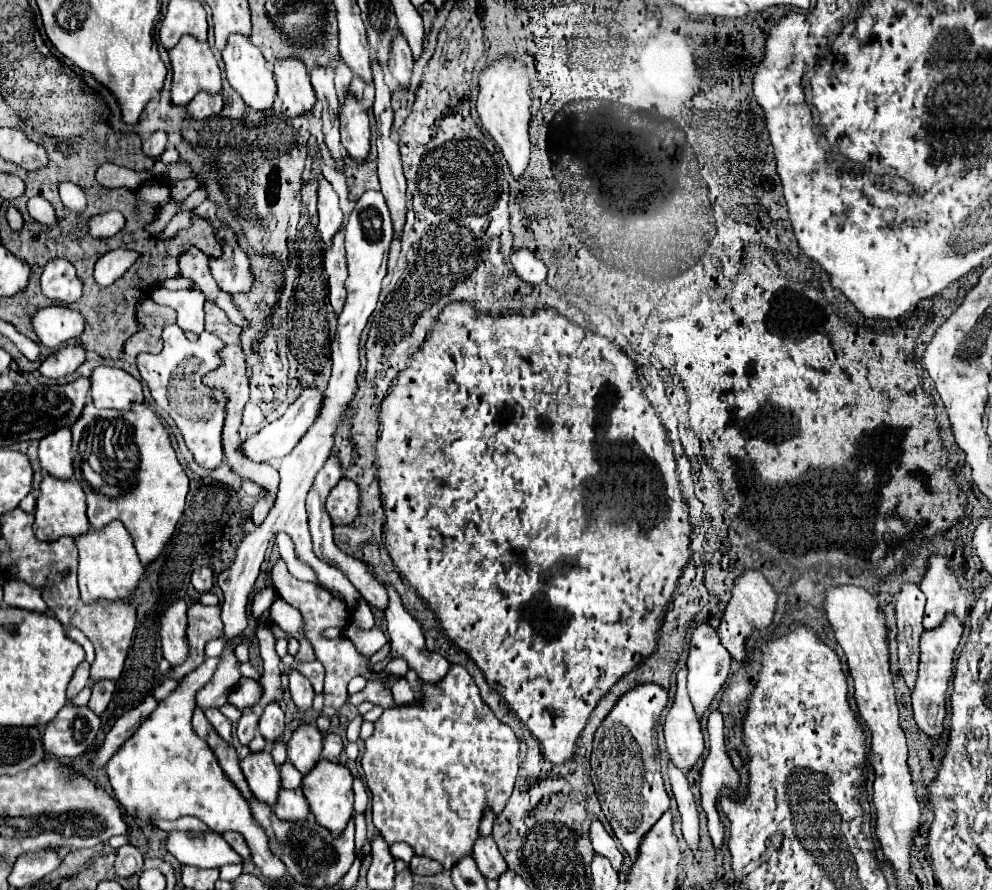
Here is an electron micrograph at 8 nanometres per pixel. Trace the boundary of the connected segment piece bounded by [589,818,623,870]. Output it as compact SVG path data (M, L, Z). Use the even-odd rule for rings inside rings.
M597 818L591 820L589 838L591 838L591 844L593 844L595 852L599 852L601 856L609 858L609 862L613 864L613 868L619 870L619 866L621 866L621 862L623 862L623 856L621 856L621 852L617 850L615 840L607 834L607 830L603 828L603 824L601 824Z

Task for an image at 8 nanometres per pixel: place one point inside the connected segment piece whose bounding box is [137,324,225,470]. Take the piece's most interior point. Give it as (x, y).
(174, 377)

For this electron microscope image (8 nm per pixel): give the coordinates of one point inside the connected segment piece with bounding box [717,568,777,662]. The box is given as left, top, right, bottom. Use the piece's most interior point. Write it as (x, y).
(752, 604)

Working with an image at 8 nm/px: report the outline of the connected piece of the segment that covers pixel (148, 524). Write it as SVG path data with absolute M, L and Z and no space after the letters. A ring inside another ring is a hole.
M93 402L85 404L81 416L71 426L73 432L73 448L75 448L75 478L83 484L87 494L87 518L93 528L101 528L111 520L121 520L123 526L129 530L137 554L147 566L155 560L165 544L169 542L171 534L175 532L175 524L179 522L185 510L185 498L189 492L189 478L181 468L177 454L171 446L169 434L157 414L145 404L131 404L131 410L99 410ZM93 448L99 452L101 458L117 458L121 470L133 470L133 480L129 486L129 494L119 494L117 498L107 498L93 490L89 482L85 482L81 474L83 450ZM95 494L95 504L93 504Z

